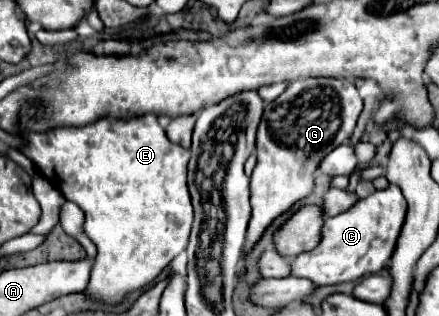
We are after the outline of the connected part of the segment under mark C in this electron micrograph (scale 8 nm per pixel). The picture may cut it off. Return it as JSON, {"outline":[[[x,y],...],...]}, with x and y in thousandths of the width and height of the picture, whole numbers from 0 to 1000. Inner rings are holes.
{"outline":[[[884,585],[884,598],[856,604],[843,623],[820,630],[788,674],[743,693],[729,775],[665,820],[665,870],[702,877],[720,902],[765,902],[870,858],[897,801],[920,687],[925,636],[902,585]]]}

